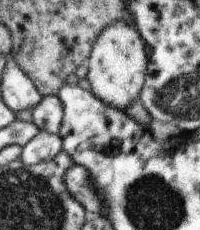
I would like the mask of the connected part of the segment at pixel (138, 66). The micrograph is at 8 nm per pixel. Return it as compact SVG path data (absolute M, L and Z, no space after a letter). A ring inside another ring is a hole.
M113 23L107 27L99 39L93 43L93 51L89 59L85 61L87 67L87 83L89 93L93 93L101 103L125 113L127 107L131 107L133 101L139 99L139 93L145 87L147 79L147 53L143 51L143 41L139 39L139 31L129 23Z

